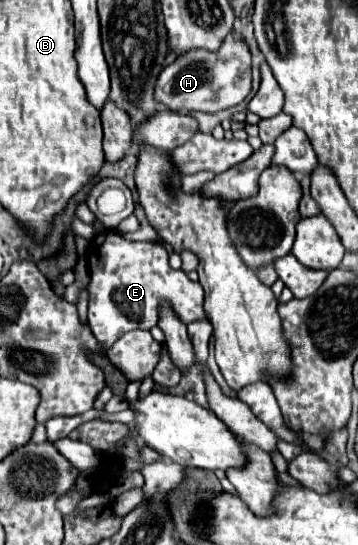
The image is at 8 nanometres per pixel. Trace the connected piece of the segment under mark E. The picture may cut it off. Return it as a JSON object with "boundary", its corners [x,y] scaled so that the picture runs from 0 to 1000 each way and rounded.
{"boundary":[[[285,426],[279,433],[268,433],[268,444],[246,448],[240,477],[246,477],[246,499],[251,499],[246,594],[257,602],[257,613],[268,617],[268,624],[291,639],[307,639],[335,617],[346,617],[363,606],[380,606],[380,602],[419,606],[425,598],[436,598],[436,591],[441,591],[441,561],[447,561],[453,550],[469,550],[480,558],[486,572],[497,576],[497,583],[514,594],[581,583],[575,572],[570,572],[570,532],[564,532],[559,517],[536,517],[508,495],[475,492],[469,462],[441,448],[363,444],[363,440],[346,440],[341,433],[330,437],[324,426]]]}

